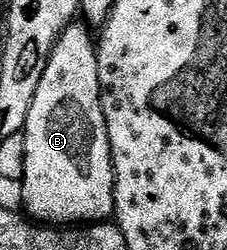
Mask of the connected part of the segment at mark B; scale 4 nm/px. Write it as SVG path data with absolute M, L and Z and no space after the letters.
M71 24L58 37L50 59L46 61L44 76L36 88L36 96L32 96L32 108L28 108L28 116L24 133L26 135L26 159L24 160L24 176L22 177L22 205L25 213L35 223L49 224L54 228L74 228L79 224L102 224L114 218L114 165L112 164L112 148L108 140L108 128L102 111L102 93L100 92L100 72L98 71L98 52L95 39L92 37L91 27L85 24Z

